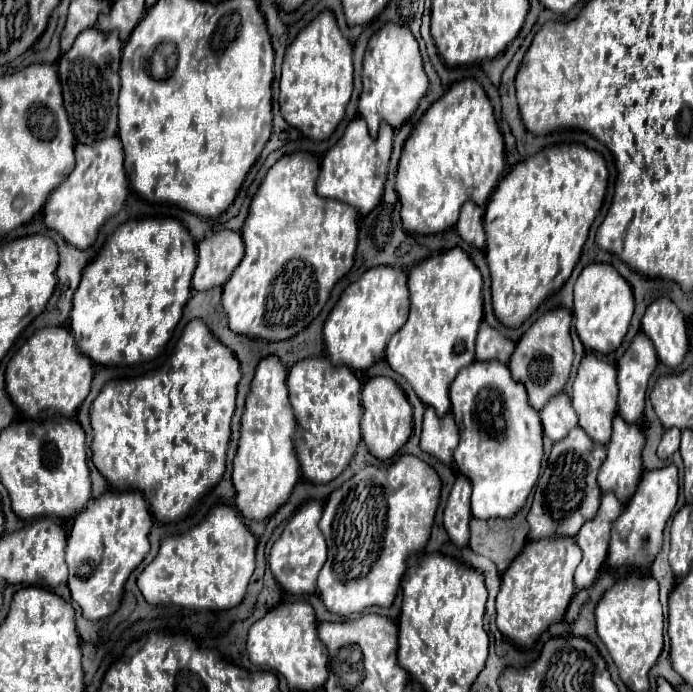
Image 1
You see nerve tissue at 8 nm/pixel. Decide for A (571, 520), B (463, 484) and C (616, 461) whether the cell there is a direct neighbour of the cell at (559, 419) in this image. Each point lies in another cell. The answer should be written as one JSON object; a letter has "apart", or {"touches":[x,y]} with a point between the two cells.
{"A":{"touches":[566,434]},"B":"apart","C":"apart"}

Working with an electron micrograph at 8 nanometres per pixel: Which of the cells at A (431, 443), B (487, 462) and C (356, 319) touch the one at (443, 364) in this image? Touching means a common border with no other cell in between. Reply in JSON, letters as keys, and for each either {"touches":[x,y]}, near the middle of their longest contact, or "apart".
{"A":{"touches":[435,411]},"B":{"touches":[451,383]},"C":{"touches":[407,317]}}

